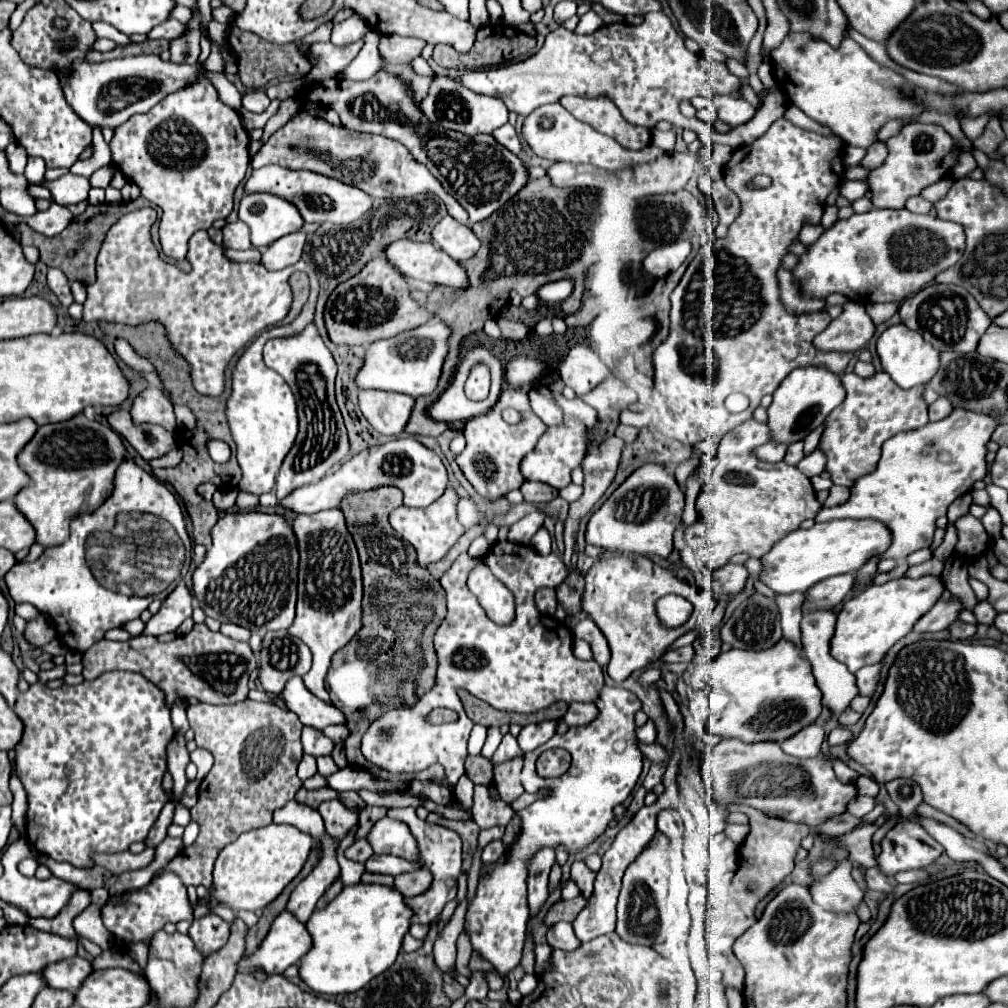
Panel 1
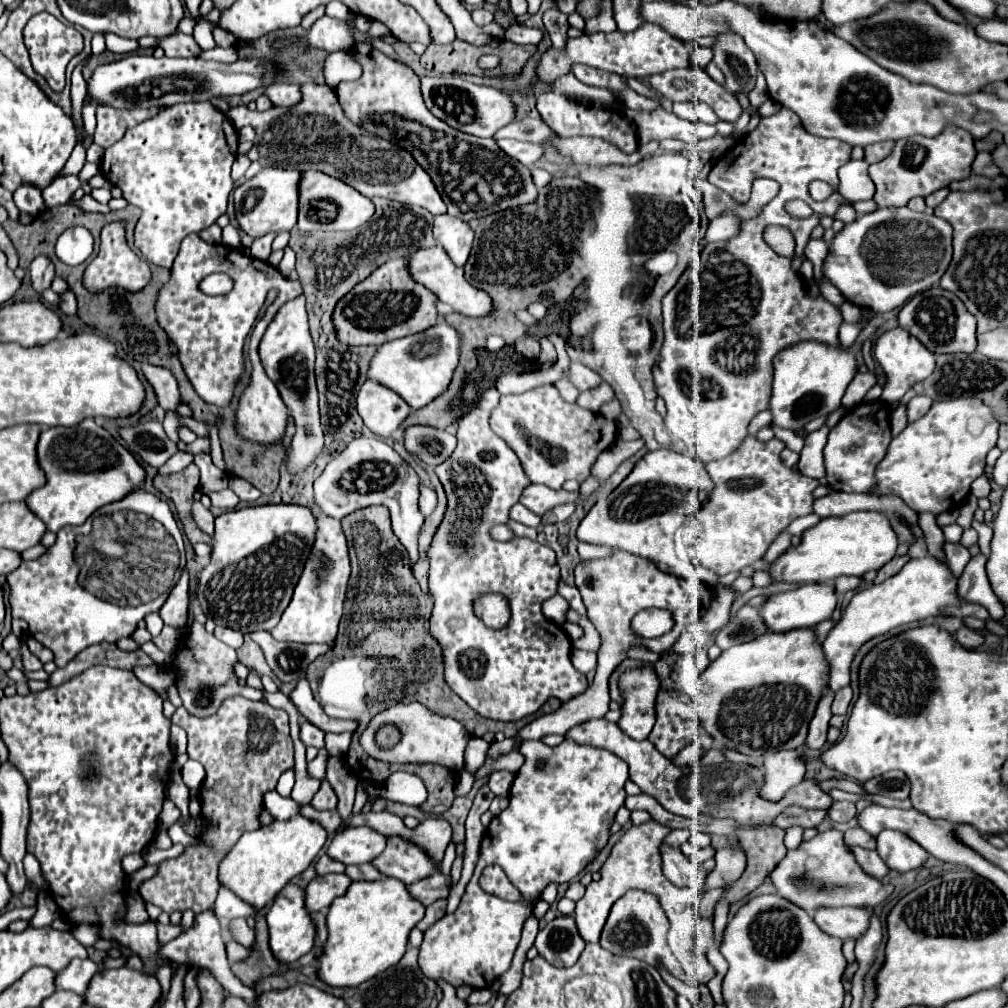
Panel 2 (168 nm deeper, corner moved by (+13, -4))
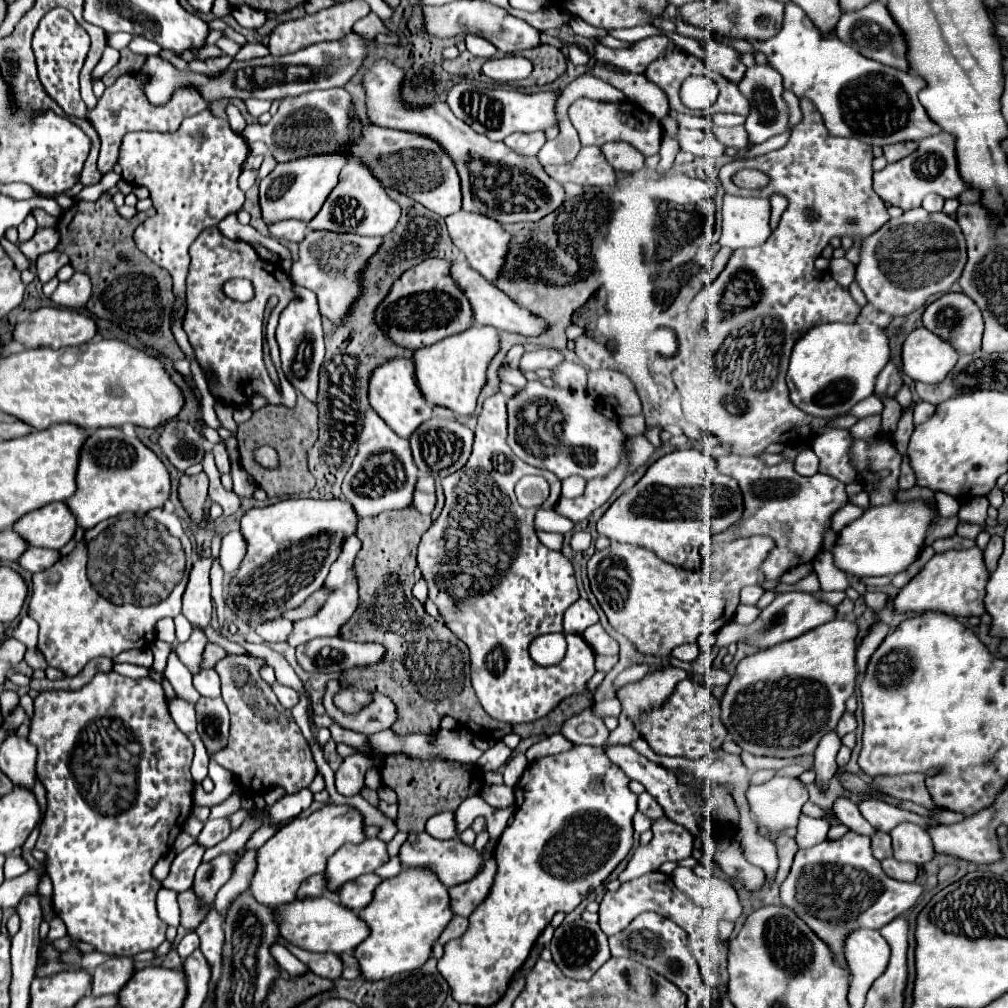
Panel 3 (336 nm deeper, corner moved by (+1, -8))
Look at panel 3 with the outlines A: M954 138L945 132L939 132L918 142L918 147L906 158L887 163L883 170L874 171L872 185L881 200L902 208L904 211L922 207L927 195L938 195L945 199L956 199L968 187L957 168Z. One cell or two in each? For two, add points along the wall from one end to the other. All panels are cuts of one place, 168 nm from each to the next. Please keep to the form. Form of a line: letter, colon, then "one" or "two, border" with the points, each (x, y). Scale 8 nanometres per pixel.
A: one

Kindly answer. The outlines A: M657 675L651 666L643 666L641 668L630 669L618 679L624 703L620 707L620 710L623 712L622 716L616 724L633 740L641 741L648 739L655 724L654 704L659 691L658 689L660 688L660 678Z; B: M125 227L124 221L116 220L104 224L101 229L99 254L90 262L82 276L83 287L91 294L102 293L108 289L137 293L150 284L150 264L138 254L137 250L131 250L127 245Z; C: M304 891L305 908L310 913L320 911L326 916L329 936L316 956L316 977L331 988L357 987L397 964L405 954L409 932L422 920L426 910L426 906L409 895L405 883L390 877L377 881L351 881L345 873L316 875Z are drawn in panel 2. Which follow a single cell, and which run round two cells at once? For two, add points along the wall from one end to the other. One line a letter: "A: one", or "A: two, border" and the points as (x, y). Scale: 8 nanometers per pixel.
A: one
B: one
C: two, border (352, 881), (338, 896), (324, 912)

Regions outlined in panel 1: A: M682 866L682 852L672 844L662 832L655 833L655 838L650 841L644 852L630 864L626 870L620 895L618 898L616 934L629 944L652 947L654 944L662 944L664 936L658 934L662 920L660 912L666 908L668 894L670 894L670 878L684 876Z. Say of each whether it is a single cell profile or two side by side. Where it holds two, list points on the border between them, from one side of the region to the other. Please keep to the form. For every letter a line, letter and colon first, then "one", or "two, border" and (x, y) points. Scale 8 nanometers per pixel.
A: one

